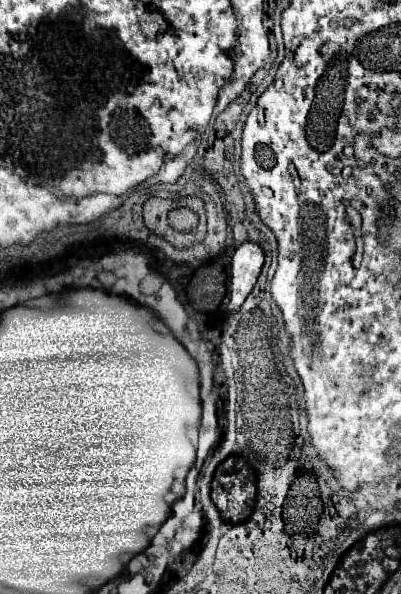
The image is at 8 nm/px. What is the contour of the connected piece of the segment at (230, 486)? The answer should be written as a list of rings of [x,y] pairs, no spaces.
[[[232,456],[218,464],[212,478],[212,500],[230,524],[240,524],[254,512],[256,472],[252,466],[244,466],[242,456]]]

